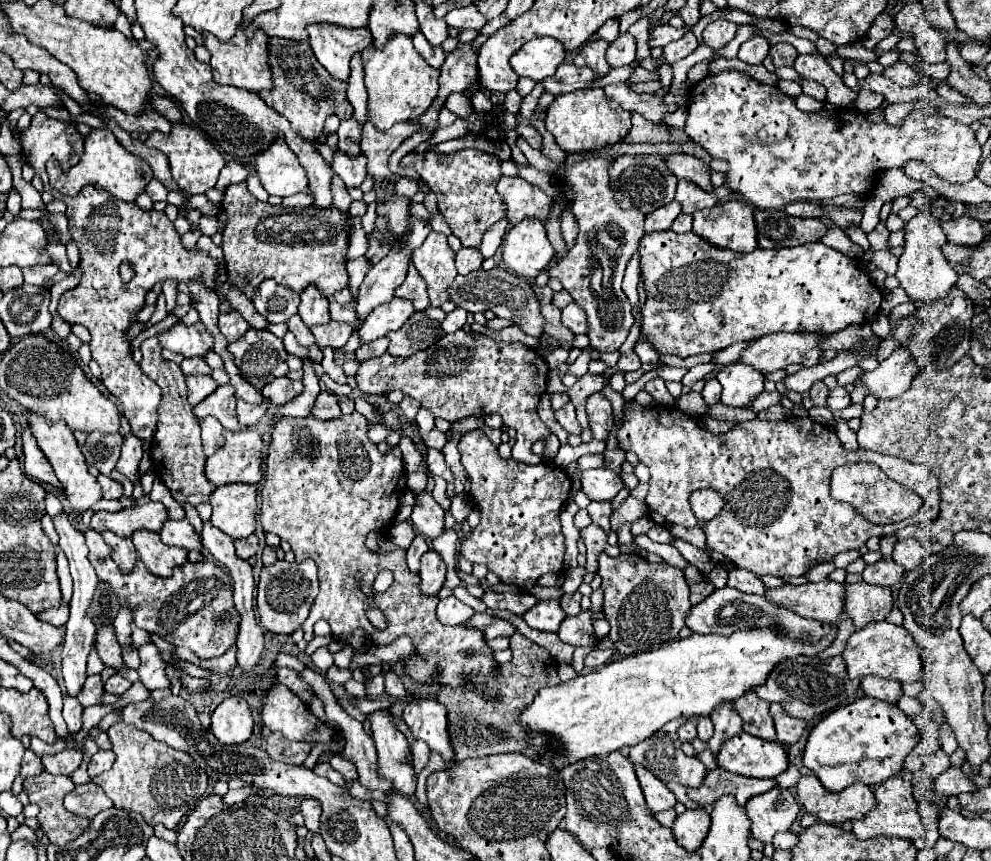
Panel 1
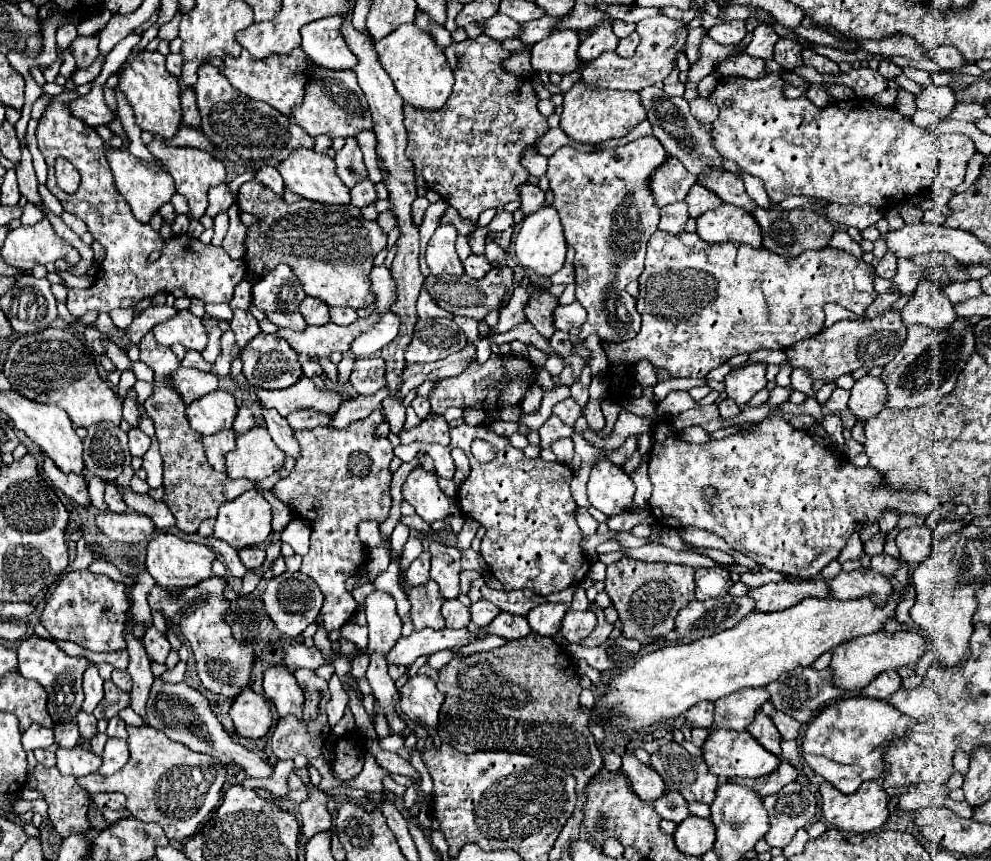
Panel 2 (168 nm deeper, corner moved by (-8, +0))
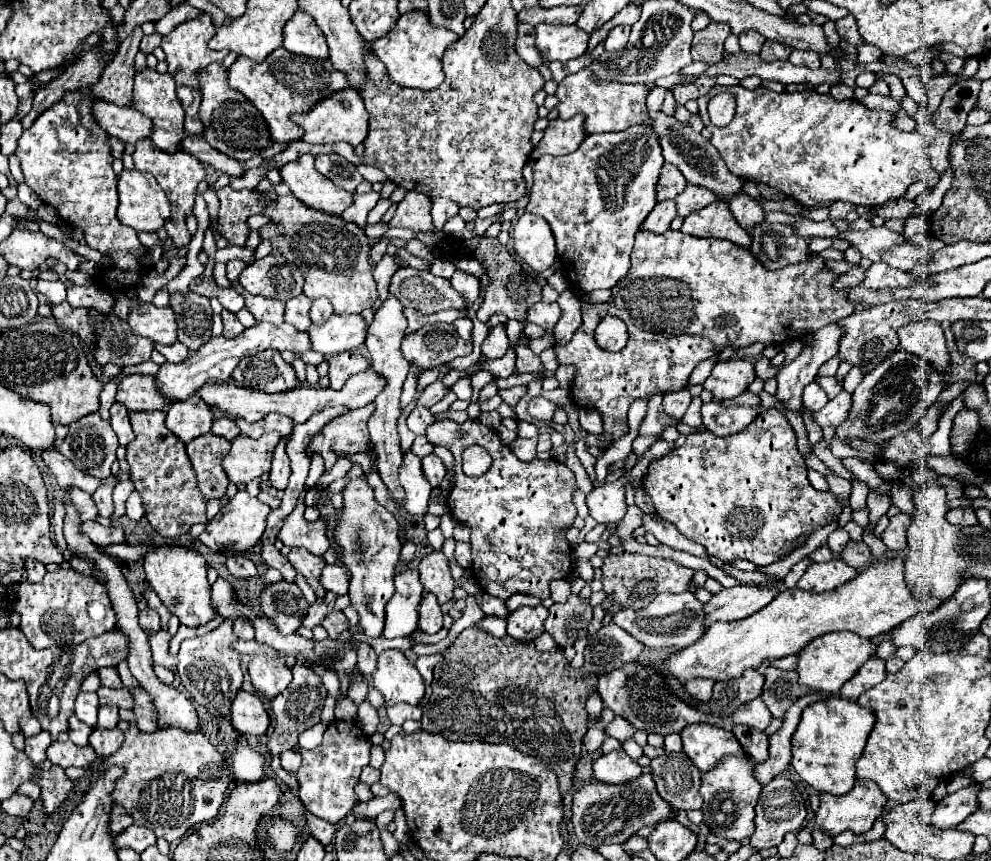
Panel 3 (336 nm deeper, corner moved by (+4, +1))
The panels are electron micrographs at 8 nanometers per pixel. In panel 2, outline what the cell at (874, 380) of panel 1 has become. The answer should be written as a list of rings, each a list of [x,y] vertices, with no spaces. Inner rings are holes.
[[[863,376],[851,388],[849,410],[855,418],[867,420],[885,408],[885,400],[887,400],[887,390],[883,380],[877,376]]]

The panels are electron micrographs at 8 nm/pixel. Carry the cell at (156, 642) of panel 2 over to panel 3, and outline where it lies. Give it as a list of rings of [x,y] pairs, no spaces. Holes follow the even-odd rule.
[[[143,609],[143,611],[139,611],[139,625],[141,625],[141,629],[143,629],[147,635],[157,633],[157,631],[161,629],[161,625],[159,625],[159,615],[157,615],[153,609]]]

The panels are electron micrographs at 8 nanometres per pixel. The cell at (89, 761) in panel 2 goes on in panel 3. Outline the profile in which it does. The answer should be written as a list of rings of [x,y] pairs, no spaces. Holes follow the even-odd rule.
[[[55,741],[47,749],[47,759],[53,765],[61,765],[63,769],[67,769],[67,767],[87,767],[97,759],[97,755],[89,745],[77,747],[71,741],[67,741],[67,743]]]

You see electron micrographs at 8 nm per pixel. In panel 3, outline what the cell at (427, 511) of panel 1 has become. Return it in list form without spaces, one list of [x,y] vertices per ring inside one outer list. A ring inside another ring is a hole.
[[[411,451],[403,455],[403,465],[399,469],[399,483],[403,487],[405,499],[401,505],[409,515],[425,515],[429,507],[431,485],[421,469],[421,459]]]

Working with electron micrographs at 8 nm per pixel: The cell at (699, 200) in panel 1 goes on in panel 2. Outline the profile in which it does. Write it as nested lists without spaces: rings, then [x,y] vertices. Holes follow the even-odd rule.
[[[701,184],[691,186],[685,202],[689,204],[689,216],[691,218],[699,218],[703,212],[713,210],[713,208],[719,208],[723,204],[723,200],[717,194],[713,194],[711,190],[707,190]]]

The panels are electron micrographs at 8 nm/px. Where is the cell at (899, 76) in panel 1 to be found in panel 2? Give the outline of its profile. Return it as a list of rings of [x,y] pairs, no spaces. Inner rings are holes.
[[[931,84],[929,88],[923,88],[923,92],[919,96],[915,96],[915,102],[917,102],[919,110],[935,112],[939,120],[947,120],[951,110],[957,104],[955,94],[953,94],[951,88],[935,86],[935,84]]]

